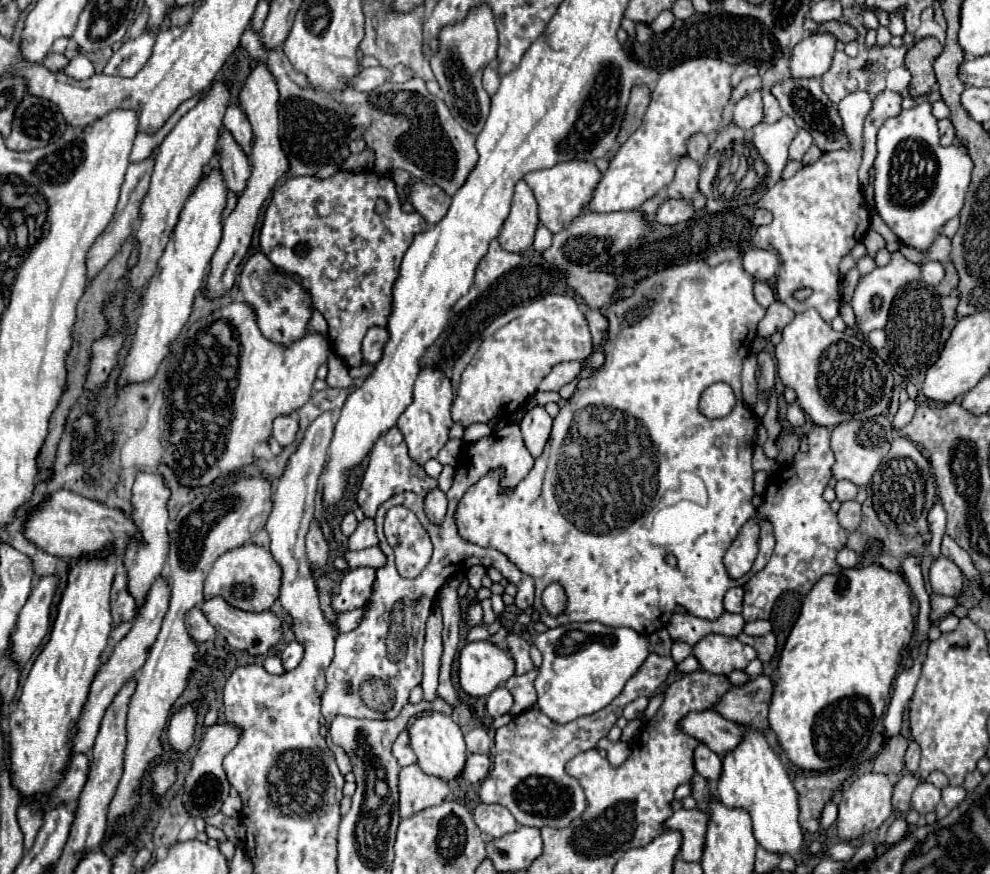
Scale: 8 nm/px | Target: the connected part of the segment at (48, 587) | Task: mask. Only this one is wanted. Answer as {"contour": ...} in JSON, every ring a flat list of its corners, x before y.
{"contour":[[42,577,32,589,26,605,18,615,16,629,10,637,10,659,24,665,38,649,50,627,50,603,56,589,56,577]]}

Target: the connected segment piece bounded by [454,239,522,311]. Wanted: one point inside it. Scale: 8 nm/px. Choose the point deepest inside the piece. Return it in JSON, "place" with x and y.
{"place":[497,261]}

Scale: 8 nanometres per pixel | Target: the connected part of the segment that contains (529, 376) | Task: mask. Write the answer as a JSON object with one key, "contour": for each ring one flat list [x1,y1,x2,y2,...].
{"contour":[[544,294,510,308,495,318,480,337,473,339,454,365,452,419,464,427,470,423,488,423,492,417,512,415,522,403,538,391,540,381,560,361,582,361,592,353,592,337,576,300,566,294]]}

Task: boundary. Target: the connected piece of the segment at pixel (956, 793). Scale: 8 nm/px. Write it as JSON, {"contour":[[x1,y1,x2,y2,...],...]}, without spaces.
{"contour":[[952,785,944,787,942,789,942,799,940,799,938,807,936,807,936,817,944,819,956,805,960,805,960,801,964,801,964,797,966,797,964,787,952,787]]}

